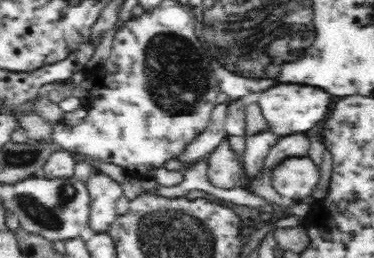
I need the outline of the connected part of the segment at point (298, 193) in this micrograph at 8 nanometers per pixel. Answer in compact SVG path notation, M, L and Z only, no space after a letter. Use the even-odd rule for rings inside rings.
M290 157L272 169L272 191L287 202L299 202L315 190L319 182L319 168L307 157Z

